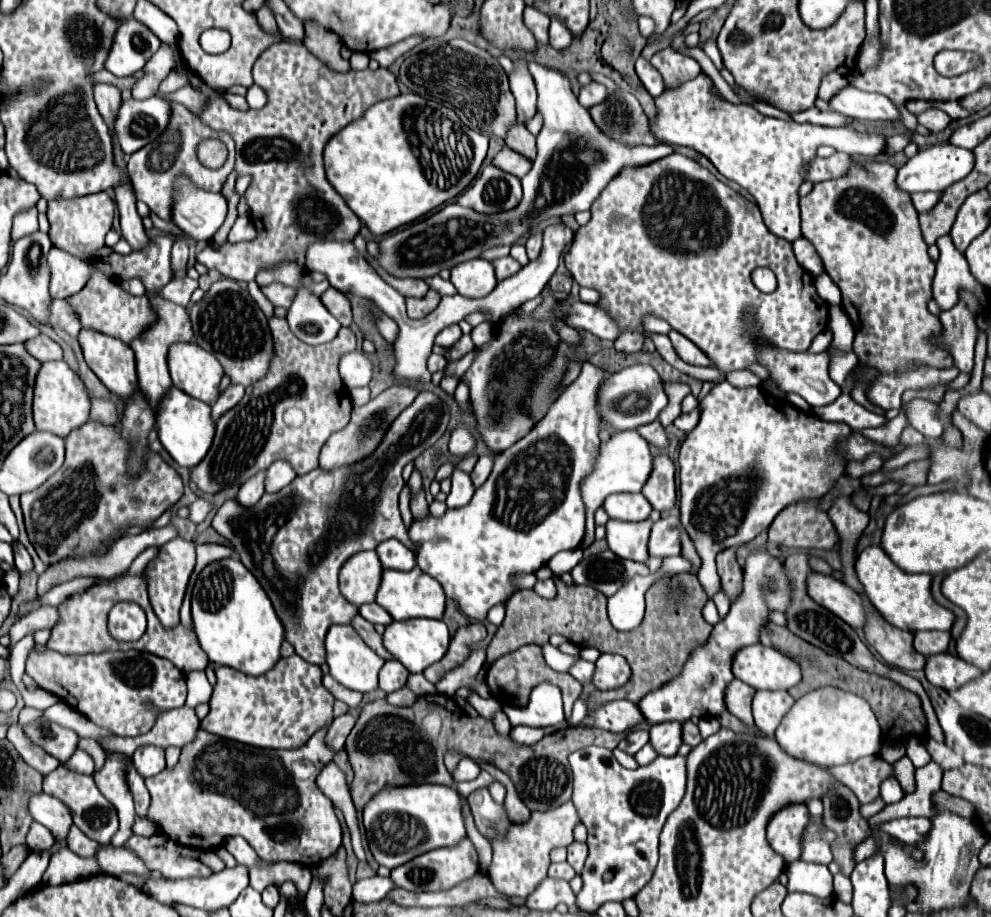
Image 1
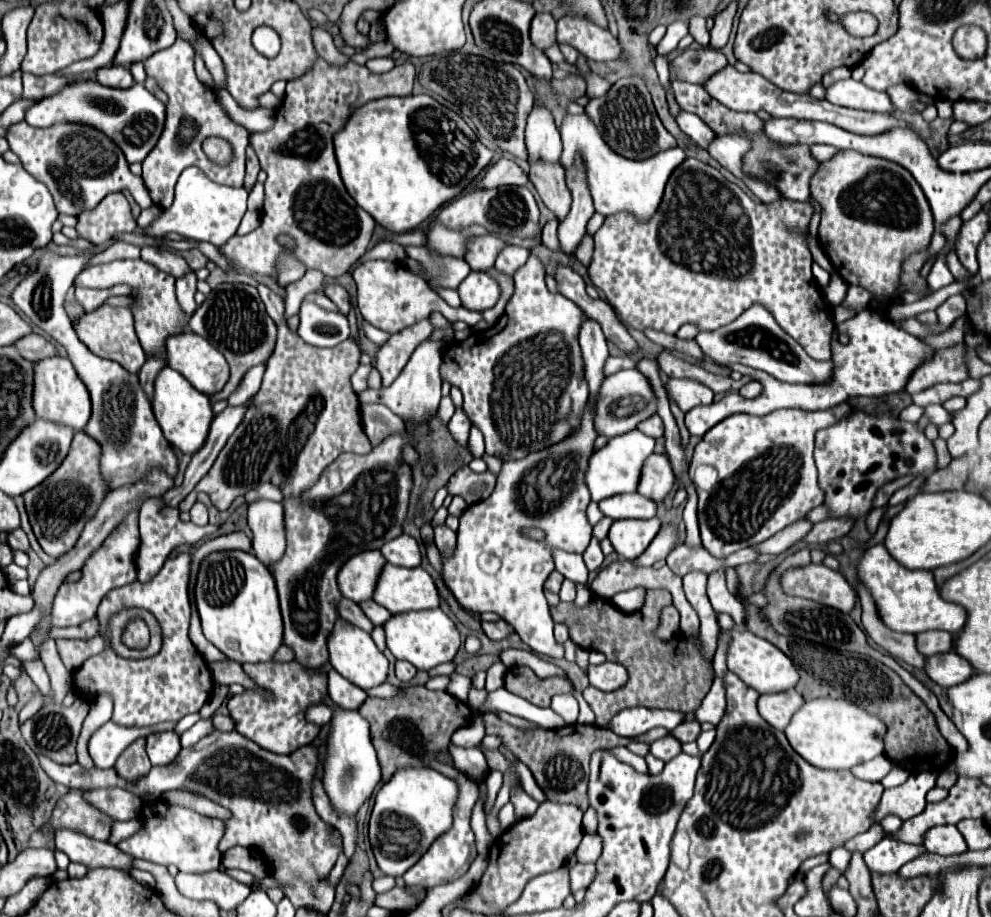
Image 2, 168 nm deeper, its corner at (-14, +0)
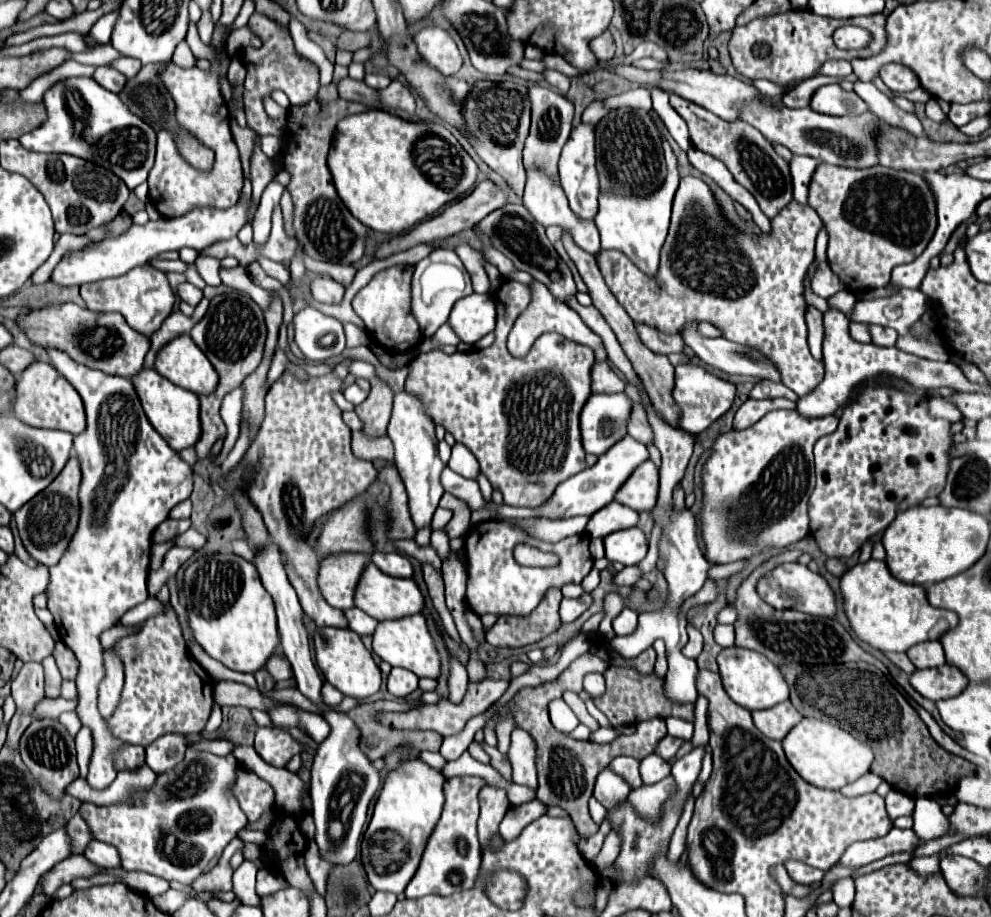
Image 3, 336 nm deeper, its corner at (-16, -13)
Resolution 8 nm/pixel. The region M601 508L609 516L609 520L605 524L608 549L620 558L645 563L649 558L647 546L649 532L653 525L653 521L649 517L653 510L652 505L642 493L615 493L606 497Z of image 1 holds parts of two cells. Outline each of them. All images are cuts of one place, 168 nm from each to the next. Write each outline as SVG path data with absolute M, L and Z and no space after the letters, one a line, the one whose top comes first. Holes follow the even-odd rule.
M615 493L606 497L601 505L609 519L627 522L640 522L646 520L651 512L652 505L644 498L642 493Z
M650 517L640 522L609 519L605 524L608 549L620 558L645 563L649 558L647 546L652 525Z

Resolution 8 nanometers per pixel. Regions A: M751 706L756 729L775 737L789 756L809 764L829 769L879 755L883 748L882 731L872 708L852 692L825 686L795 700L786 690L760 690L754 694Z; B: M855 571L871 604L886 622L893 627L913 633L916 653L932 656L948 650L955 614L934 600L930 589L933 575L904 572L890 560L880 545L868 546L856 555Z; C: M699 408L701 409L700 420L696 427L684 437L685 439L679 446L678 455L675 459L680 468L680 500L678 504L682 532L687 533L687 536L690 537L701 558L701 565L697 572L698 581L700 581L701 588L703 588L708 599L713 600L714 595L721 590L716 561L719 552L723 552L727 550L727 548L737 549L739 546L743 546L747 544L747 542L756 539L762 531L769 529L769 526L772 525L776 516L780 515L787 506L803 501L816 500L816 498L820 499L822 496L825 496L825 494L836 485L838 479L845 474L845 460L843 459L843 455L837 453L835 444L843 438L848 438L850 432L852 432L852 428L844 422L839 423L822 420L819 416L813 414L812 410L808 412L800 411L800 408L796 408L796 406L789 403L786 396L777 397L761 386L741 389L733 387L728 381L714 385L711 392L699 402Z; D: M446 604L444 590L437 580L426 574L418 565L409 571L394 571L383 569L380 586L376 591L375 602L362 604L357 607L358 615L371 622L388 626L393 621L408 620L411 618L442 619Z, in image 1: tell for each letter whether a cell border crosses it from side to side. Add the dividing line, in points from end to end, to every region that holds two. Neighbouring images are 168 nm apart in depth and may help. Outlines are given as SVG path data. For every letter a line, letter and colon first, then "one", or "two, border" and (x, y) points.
A: two, border (795, 700), (775, 728), (775, 736)
B: two, border (949, 631), (930, 629), (912, 632)
C: one
D: two, border (375, 603), (385, 611), (393, 620)

